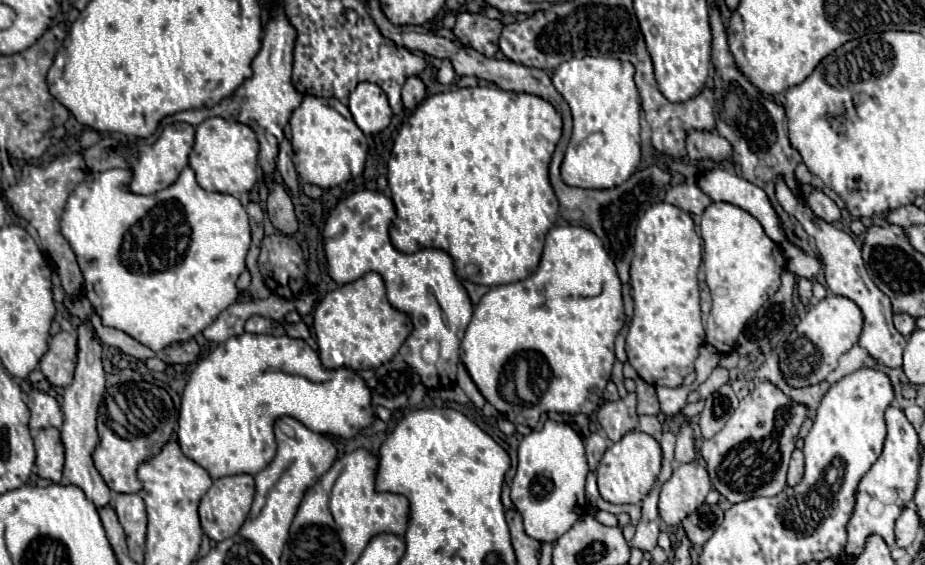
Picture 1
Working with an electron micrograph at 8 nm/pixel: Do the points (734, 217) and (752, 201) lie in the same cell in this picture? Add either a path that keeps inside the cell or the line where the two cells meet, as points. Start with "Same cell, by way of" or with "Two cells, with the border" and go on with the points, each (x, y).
Two cells, with the border (713, 201), (729, 202), (739, 206), (742, 210), (746, 210), (746, 212), (749, 212), (760, 222), (764, 232), (776, 244), (780, 245)

